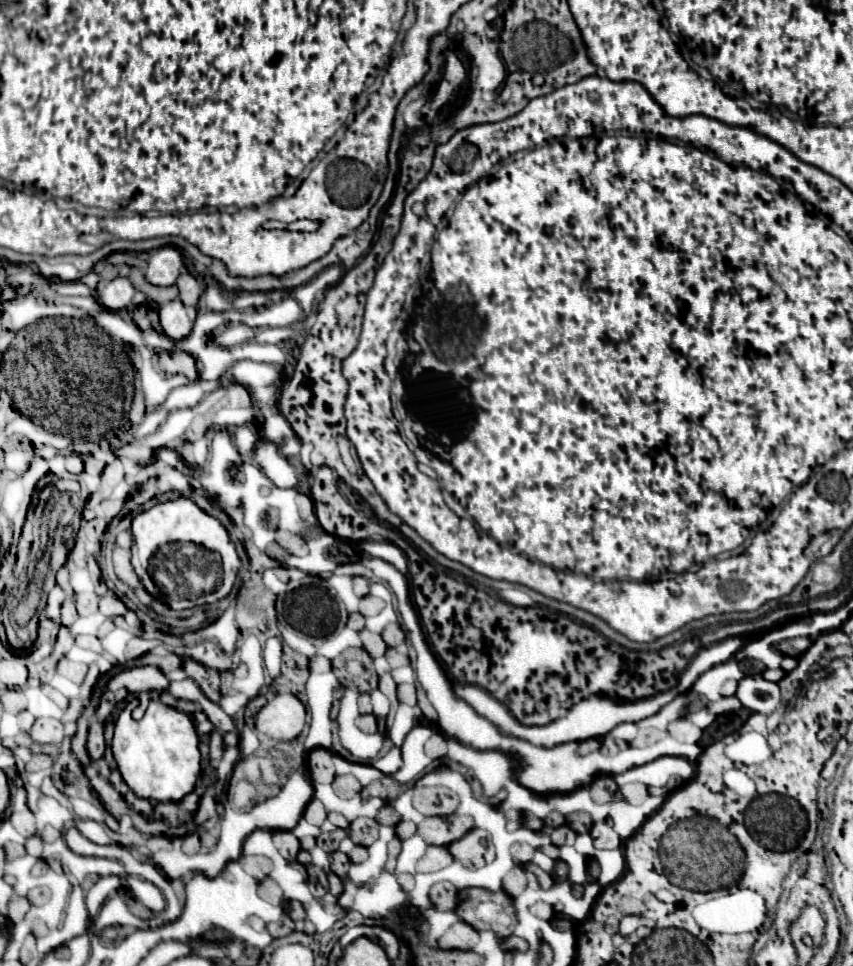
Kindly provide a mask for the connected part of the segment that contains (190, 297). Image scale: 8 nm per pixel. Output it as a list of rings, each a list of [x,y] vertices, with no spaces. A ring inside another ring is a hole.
[[[184,271],[184,273],[178,277],[176,285],[178,285],[178,289],[180,289],[180,299],[182,299],[182,303],[184,303],[186,307],[198,305],[198,297],[200,297],[200,293],[202,293],[202,287],[200,287],[200,283],[198,283],[198,279],[196,279],[194,275],[190,275],[188,271]]]

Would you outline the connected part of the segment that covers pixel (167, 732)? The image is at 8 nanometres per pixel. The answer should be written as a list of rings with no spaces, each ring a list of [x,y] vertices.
[[[132,699],[120,711],[116,719],[116,731],[112,739],[112,753],[126,785],[138,795],[156,801],[180,801],[188,795],[200,775],[200,735],[188,713],[164,705],[162,701],[150,701],[142,719],[134,719],[132,711],[140,705],[140,699]]]

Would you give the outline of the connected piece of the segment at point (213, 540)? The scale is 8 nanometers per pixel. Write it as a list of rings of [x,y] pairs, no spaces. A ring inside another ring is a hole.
[[[178,497],[174,501],[158,503],[158,505],[146,509],[146,511],[142,511],[132,521],[132,535],[134,535],[132,567],[136,569],[136,573],[138,573],[140,581],[144,583],[144,587],[154,597],[164,601],[168,607],[172,607],[172,609],[190,609],[190,607],[198,607],[198,605],[210,605],[222,600],[231,592],[240,568],[240,557],[238,557],[236,547],[234,547],[226,527],[216,517],[202,511],[188,497]],[[170,541],[192,541],[192,543],[198,543],[198,545],[202,545],[210,551],[216,551],[222,557],[222,561],[220,561],[221,589],[216,590],[220,585],[220,583],[216,583],[216,587],[212,587],[212,591],[196,591],[196,595],[192,595],[192,591],[180,591],[180,587],[172,587],[172,583],[160,583],[160,579],[164,579],[164,575],[160,575],[160,571],[164,571],[164,561],[154,559],[154,553],[160,545],[170,543]]]

